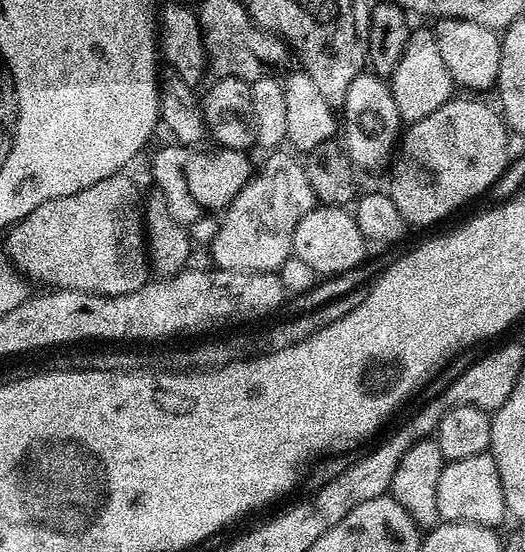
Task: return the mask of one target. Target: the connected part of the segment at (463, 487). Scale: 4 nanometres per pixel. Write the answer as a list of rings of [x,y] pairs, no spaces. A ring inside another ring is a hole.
[[[486,453],[484,455],[476,455],[475,457],[463,457],[463,461],[455,461],[454,463],[446,462],[445,468],[439,473],[439,497],[437,498],[437,514],[446,523],[478,523],[484,527],[500,528],[500,523],[507,519],[505,509],[505,498],[503,497],[503,485],[499,481],[499,469],[495,465],[492,455]]]

